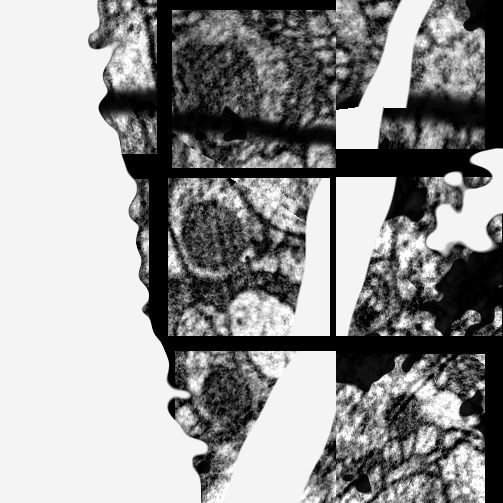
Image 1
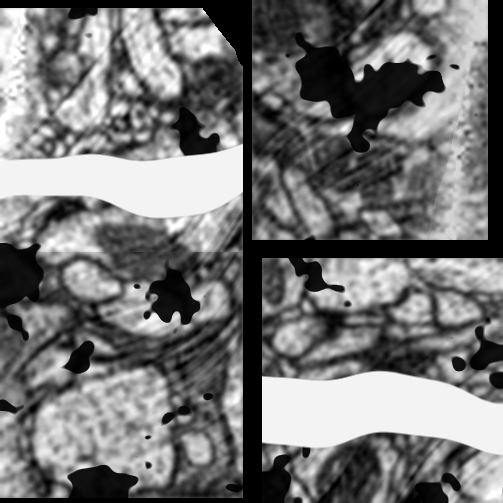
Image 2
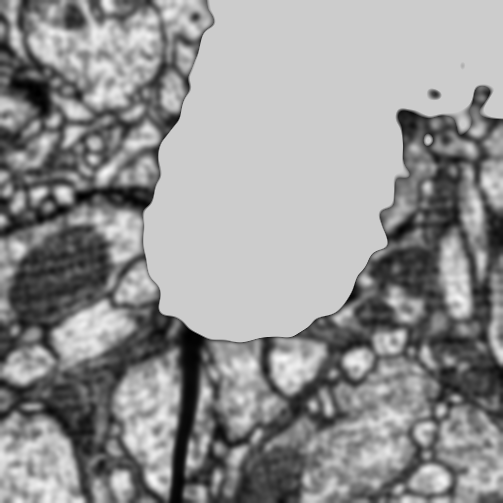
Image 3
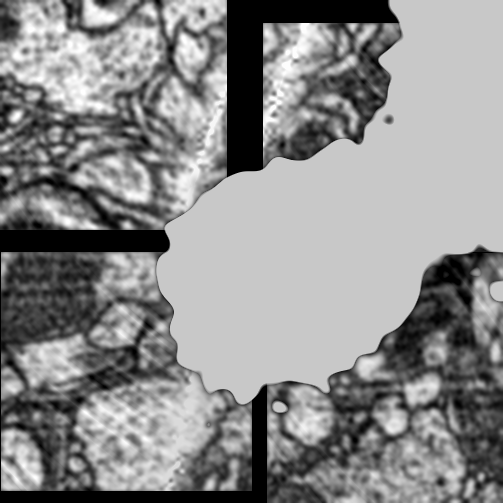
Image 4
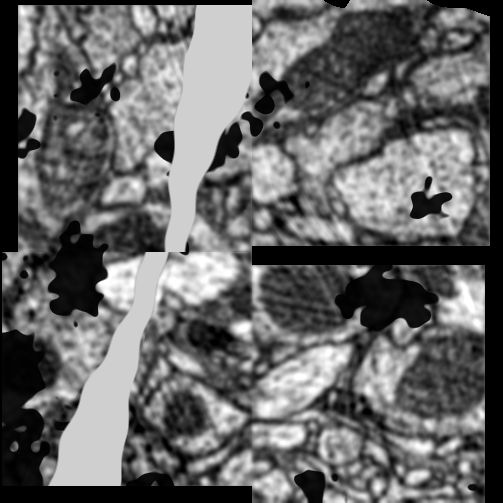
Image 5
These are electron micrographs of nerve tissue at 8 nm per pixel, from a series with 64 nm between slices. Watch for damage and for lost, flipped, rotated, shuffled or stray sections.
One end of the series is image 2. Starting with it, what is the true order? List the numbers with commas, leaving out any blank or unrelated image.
2, 3, 4, 5, 1

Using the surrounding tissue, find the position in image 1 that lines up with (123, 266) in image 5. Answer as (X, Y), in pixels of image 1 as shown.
(266, 368)

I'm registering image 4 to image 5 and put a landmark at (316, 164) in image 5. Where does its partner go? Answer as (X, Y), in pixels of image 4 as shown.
(247, 418)

